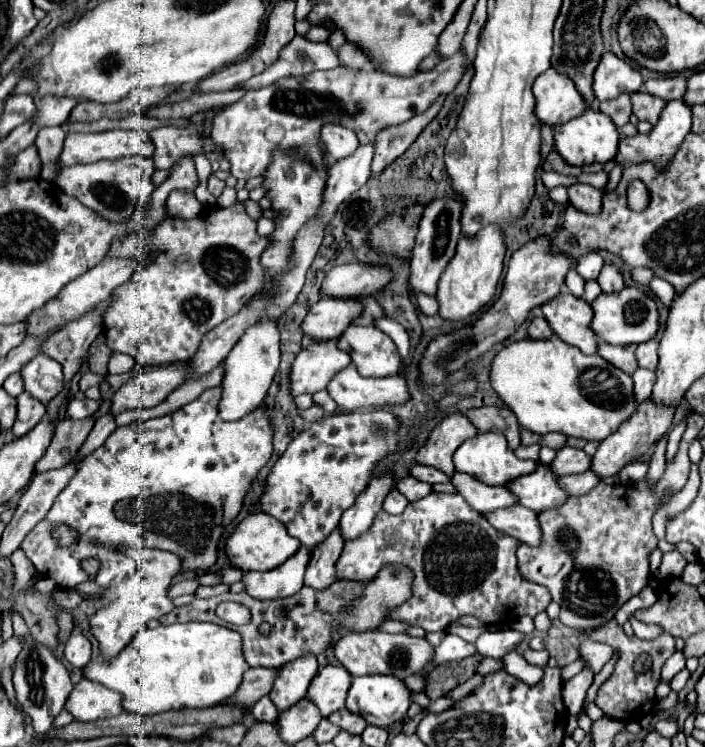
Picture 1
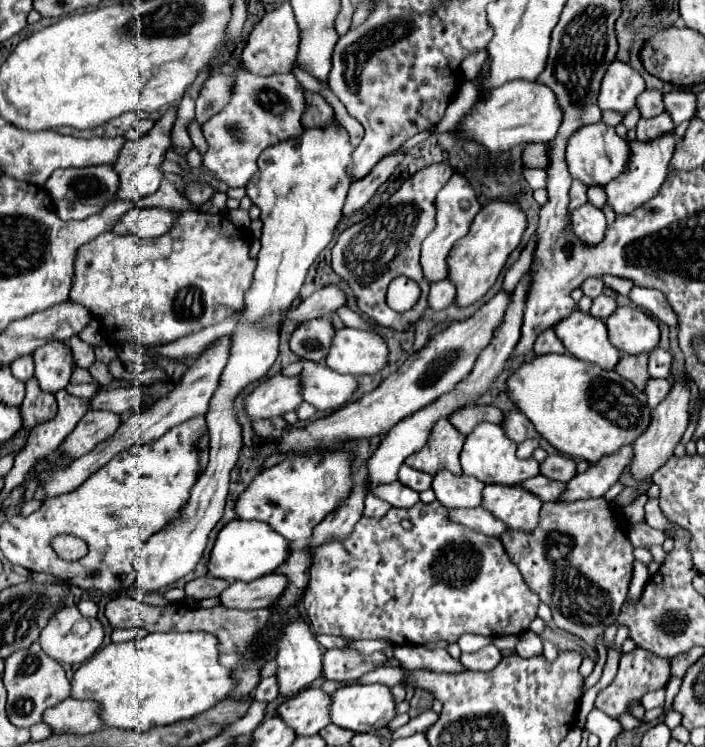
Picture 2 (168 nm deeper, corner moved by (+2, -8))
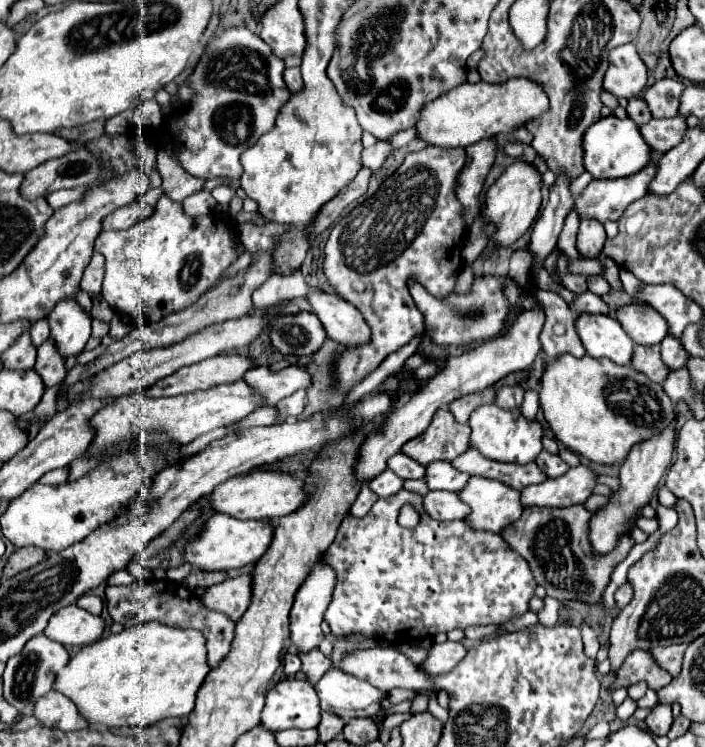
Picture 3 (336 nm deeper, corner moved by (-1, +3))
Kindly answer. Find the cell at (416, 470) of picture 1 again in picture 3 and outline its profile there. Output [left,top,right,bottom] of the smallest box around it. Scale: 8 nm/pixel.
[388,453,424,479]

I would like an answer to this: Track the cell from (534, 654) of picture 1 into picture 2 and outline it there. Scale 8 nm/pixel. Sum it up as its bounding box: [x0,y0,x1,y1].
[515,630,543,656]

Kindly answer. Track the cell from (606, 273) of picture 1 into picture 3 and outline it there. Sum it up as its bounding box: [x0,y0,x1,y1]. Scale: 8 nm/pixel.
[568,291,608,313]

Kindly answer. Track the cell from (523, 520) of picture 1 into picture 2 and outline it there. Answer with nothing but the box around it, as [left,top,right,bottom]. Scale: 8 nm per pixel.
[449,508,507,538]

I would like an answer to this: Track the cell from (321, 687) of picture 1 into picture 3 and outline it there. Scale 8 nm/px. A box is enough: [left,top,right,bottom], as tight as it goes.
[260,679,320,731]

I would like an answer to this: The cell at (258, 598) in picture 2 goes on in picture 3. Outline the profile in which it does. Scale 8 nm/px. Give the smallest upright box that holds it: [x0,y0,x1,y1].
[200,575,252,623]

